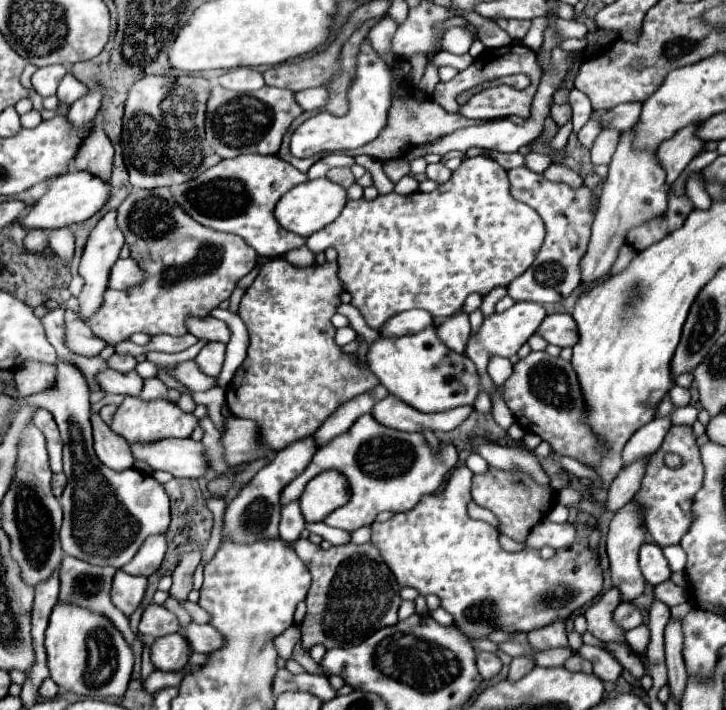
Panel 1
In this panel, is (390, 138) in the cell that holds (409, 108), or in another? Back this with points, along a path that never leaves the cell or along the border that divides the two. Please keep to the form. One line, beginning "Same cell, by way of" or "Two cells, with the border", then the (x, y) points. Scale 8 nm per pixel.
Same cell, by way of (399, 122)

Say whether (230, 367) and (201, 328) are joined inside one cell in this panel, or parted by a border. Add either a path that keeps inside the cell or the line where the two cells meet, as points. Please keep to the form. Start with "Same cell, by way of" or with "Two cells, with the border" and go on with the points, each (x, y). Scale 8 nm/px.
Two cells, with the border (209, 316), (213, 316), (215, 317), (215, 319), (220, 319), (228, 325), (228, 328), (231, 332), (231, 338), (229, 343), (226, 344)

